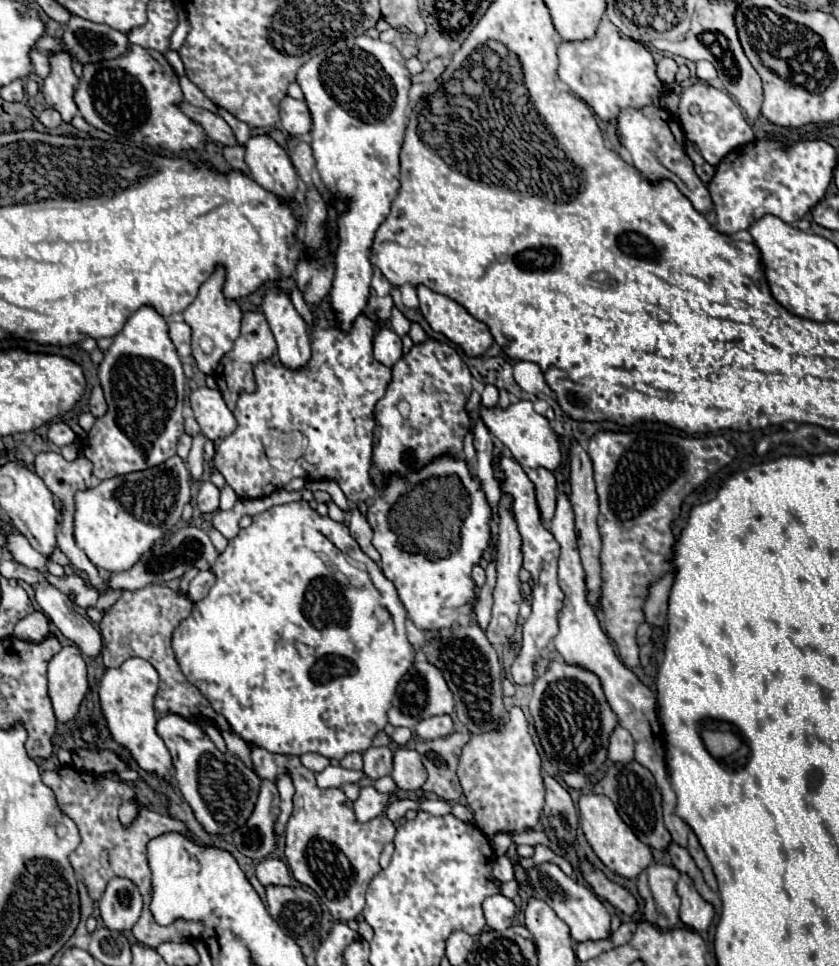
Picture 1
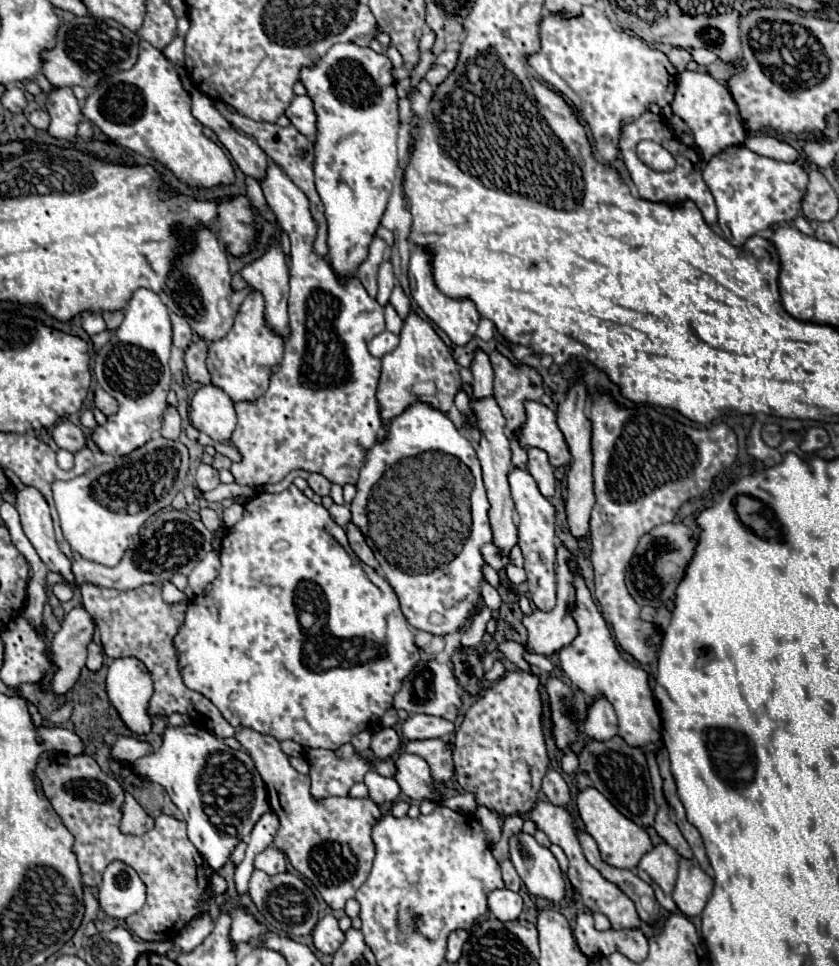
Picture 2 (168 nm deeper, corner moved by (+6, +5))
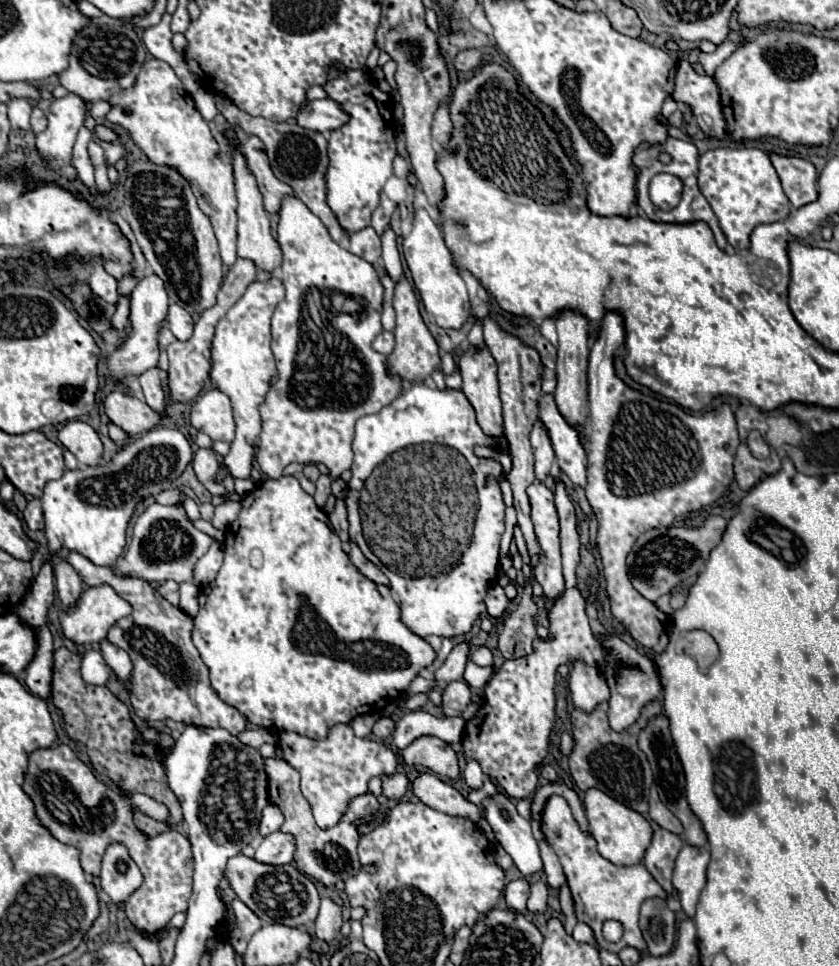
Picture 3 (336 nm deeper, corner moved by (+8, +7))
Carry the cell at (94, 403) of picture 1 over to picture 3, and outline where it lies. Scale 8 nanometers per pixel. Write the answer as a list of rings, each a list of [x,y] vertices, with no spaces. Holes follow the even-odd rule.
[[[122,392],[108,394],[104,400],[104,410],[108,418],[130,436],[148,432],[166,418],[166,414],[154,412],[146,402]]]

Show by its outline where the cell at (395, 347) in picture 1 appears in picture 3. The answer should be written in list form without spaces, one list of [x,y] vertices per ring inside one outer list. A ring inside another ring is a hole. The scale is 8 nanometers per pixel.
[[[382,332],[382,334],[374,340],[372,346],[374,346],[376,352],[380,352],[380,354],[384,354],[384,356],[392,354],[392,350],[394,350],[394,334],[392,334],[392,332]]]

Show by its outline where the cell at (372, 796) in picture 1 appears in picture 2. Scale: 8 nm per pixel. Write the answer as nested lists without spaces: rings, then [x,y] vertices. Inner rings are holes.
[[[374,770],[364,776],[364,784],[368,786],[368,798],[372,798],[372,802],[376,802],[378,806],[384,802],[396,802],[400,794],[400,786],[394,778],[380,776]]]

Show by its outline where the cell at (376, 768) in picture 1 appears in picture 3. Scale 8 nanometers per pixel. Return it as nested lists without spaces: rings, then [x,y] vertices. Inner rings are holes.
[[[388,716],[378,718],[378,720],[376,720],[376,724],[374,724],[374,728],[372,728],[374,736],[376,736],[376,738],[380,738],[380,740],[386,740],[386,738],[392,734],[392,730],[394,730],[394,720],[392,720],[392,718],[388,718]]]

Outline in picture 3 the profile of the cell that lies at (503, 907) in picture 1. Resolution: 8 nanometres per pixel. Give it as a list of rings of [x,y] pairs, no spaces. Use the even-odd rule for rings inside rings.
[[[526,878],[512,880],[512,882],[506,886],[504,896],[506,896],[508,908],[512,908],[512,910],[516,910],[516,912],[524,912],[524,910],[526,910],[528,896],[530,896],[530,882],[528,882]]]

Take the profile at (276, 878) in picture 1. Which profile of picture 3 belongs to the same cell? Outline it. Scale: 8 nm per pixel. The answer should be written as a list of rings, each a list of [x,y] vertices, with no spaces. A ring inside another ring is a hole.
[[[272,832],[262,838],[262,842],[256,848],[256,860],[264,864],[290,864],[294,860],[294,836],[286,832]]]

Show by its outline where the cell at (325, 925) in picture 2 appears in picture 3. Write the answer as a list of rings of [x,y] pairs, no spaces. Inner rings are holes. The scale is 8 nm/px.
[[[322,898],[320,912],[318,912],[318,918],[314,922],[316,936],[320,940],[334,942],[340,938],[340,926],[342,926],[342,908],[334,900]]]

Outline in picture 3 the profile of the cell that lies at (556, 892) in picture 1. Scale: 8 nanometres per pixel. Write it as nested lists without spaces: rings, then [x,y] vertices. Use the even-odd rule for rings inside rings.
[[[502,790],[482,802],[484,818],[496,834],[496,840],[512,856],[514,864],[524,876],[530,876],[542,868],[538,842],[532,836],[530,820],[516,812],[516,804]]]

